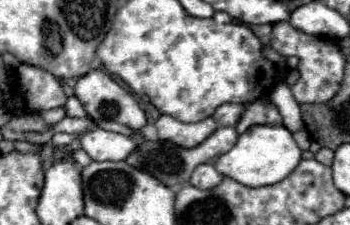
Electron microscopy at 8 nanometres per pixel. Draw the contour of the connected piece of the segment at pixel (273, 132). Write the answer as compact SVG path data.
M258 124L246 130L244 134L238 136L236 144L232 150L222 154L216 162L216 170L244 186L250 188L260 188L260 186L270 186L278 184L284 180L302 160L302 150L298 148L294 136L280 124Z

